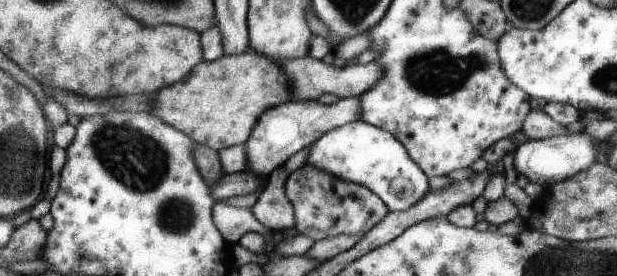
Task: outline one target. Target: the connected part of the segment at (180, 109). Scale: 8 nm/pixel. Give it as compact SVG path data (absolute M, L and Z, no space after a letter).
M249 50L239 55L221 55L213 61L201 61L185 78L154 91L155 93L149 93L151 115L157 115L171 127L190 136L195 143L207 145L216 151L244 145L265 111L295 99L294 84L283 67L279 67L276 60L269 60L266 56Z

